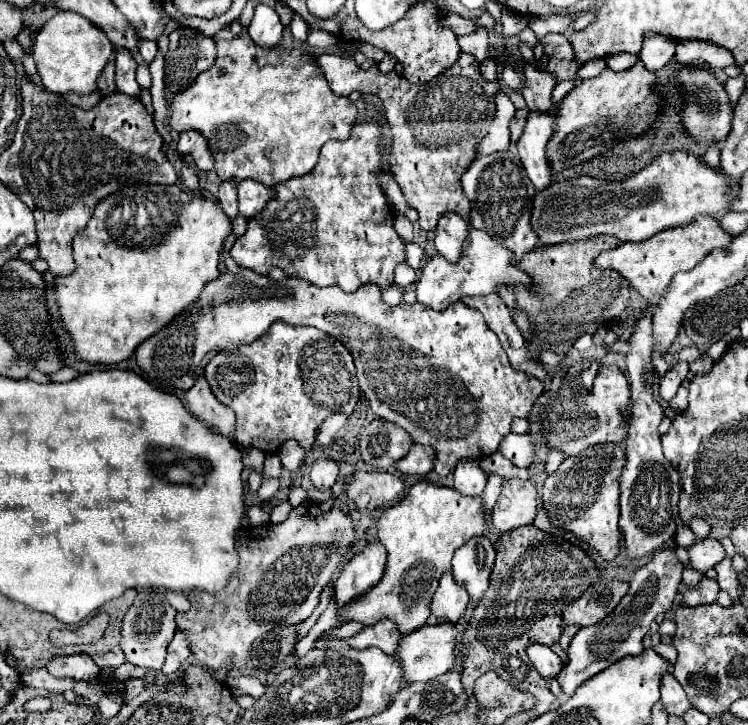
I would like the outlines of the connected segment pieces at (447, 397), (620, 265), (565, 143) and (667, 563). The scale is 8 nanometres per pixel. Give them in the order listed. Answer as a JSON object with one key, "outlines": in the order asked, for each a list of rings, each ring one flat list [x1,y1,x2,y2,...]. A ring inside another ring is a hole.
{"outlines":[[[228,270,220,272,216,280,202,288,200,298,192,306,182,310,166,328,138,346,136,360,154,388,170,394,176,390,184,392,194,386,196,378,204,372,204,366,216,352,260,338,276,320,292,326,314,326,338,338,354,358,360,390,366,396,370,410,378,418,406,430,414,444,432,446,436,452,432,470,442,478,446,478,462,458,480,460,494,454,500,440,510,432,512,418,526,418,538,396,544,392,544,384,538,378,510,366,498,336,486,326,480,312,462,302,454,302,442,312,424,308,418,302,388,306,382,302,376,284,362,284,356,292,348,294,336,286,320,288,292,276,270,280,254,270,240,270,236,276]],[[696,216,692,224,680,226,680,228,668,228,664,232,658,232,656,236,644,240,644,242,624,242,614,250,602,252,602,260,594,260,598,268,610,268,622,274,630,286,650,304,656,304,660,296,664,294,664,288,670,284,672,276,676,272,692,270,708,252,714,248,726,248,730,244,732,236,728,236,720,224,712,216]],[[640,60,624,70,612,72,606,68,598,78,582,80,564,96,558,104,558,116,554,122,554,134,548,140,546,156,554,174,560,174,564,168,572,168,580,162,586,162,614,144,644,134,660,112,660,98,654,94,656,74,648,72]],[[674,546,658,552,650,564,636,570,630,580,628,594,620,600,616,610,608,614,600,624,580,628,578,634,572,638,568,648,568,664,558,676,558,682,562,684,562,692,566,696,572,696,572,692,588,678,596,676,600,670,608,668,608,664,624,658,624,656,636,656,642,654,642,638,648,634,652,620,668,612,672,608,672,602,678,594,678,584,682,580,684,566,674,554]]]}

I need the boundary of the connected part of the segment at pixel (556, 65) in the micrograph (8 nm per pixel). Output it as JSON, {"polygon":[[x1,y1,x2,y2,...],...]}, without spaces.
{"polygon":[[554,58,554,60,550,62,550,66,544,68,544,70,552,72,558,82,560,82,560,80,576,80,576,82,578,82,578,70,580,70,580,66,582,66,582,64,576,64,576,60,572,60,572,58,566,58,566,60]]}

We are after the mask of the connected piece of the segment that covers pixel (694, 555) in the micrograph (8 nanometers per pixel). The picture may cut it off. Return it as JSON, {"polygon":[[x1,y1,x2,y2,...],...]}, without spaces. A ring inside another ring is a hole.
{"polygon":[[704,538,704,540,696,540,690,548,688,548,688,564,692,570,700,570,706,572,710,568,714,568,716,562,720,562,724,558,724,548,718,540,714,538]]}

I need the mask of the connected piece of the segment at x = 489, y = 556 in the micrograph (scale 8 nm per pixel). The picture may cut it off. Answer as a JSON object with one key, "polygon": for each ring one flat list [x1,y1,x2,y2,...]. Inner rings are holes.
{"polygon":[[486,536,472,538,456,550,452,558,452,572,456,582,466,588,472,600,480,600,484,596,494,566,494,556,494,546]]}

